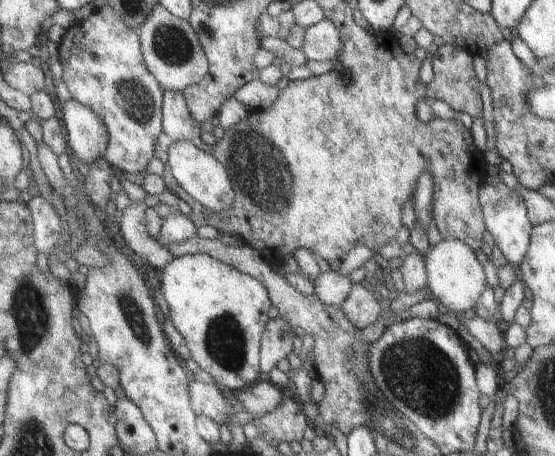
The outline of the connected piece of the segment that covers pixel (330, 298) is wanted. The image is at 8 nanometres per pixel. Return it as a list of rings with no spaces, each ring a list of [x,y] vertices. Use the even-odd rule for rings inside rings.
[[[337,271],[321,272],[314,280],[314,295],[329,306],[340,306],[349,296],[353,284],[348,276]]]

